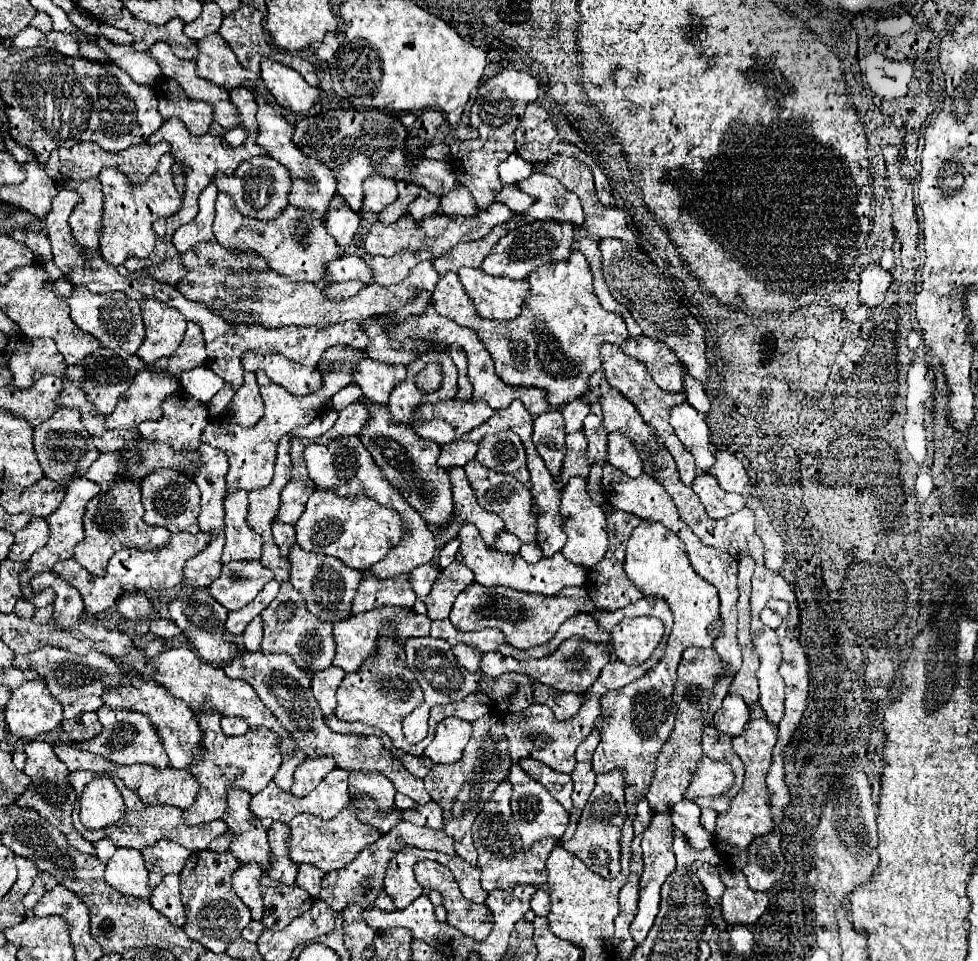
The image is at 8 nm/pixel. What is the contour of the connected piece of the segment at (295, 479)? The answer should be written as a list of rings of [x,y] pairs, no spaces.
[[[302,438],[292,439],[290,449],[292,477],[280,494],[280,510],[278,510],[278,516],[276,516],[280,522],[286,522],[286,524],[298,522],[300,514],[306,508],[306,502],[308,502],[310,494],[316,490],[313,481],[308,477],[305,466],[302,452],[305,447]]]

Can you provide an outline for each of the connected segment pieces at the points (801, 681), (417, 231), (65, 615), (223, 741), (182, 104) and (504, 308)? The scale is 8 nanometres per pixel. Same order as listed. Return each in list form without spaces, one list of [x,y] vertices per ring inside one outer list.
[[[771,599],[767,606],[776,610],[783,618],[782,624],[776,628],[776,634],[780,638],[782,646],[782,664],[780,674],[786,682],[786,712],[780,722],[780,734],[794,734],[798,730],[798,724],[802,720],[802,714],[806,710],[806,698],[808,698],[808,662],[802,652],[802,646],[798,640],[790,640],[786,636],[786,620],[789,605],[785,601]]]
[[[494,202],[488,210],[482,210],[474,218],[472,216],[434,214],[430,218],[424,218],[418,226],[414,226],[414,220],[408,214],[404,214],[400,220],[396,220],[394,224],[388,224],[388,226],[384,226],[382,222],[376,222],[368,232],[364,246],[366,246],[366,254],[372,254],[372,256],[394,256],[398,250],[412,250],[412,252],[430,250],[434,254],[434,258],[438,258],[440,254],[448,252],[458,242],[462,242],[462,240],[470,242],[470,240],[484,238],[492,230],[492,226],[504,224],[512,218],[514,218],[514,212],[508,210],[508,206],[504,206],[500,202]]]
[[[50,570],[34,576],[30,582],[30,588],[52,588],[56,592],[54,618],[58,620],[62,628],[72,626],[84,614],[84,606],[82,606],[82,598],[78,590]]]
[[[204,712],[198,718],[200,730],[204,732],[204,758],[196,760],[190,774],[194,774],[200,782],[200,794],[196,802],[184,810],[184,820],[190,826],[220,820],[226,814],[228,804],[228,788],[236,786],[250,794],[260,792],[266,784],[274,778],[278,766],[282,764],[282,750],[280,750],[280,736],[272,730],[264,728],[250,728],[244,736],[226,736],[220,728],[220,714],[218,712]]]
[[[168,78],[158,80],[154,86],[154,92],[160,102],[158,112],[162,114],[164,120],[180,118],[186,124],[186,128],[190,130],[190,134],[194,134],[194,136],[204,136],[210,132],[210,124],[212,124],[212,106],[210,104],[190,100],[184,94],[184,90]]]
[[[462,268],[458,278],[474,308],[484,318],[516,318],[528,298],[528,282],[494,278],[482,270]]]

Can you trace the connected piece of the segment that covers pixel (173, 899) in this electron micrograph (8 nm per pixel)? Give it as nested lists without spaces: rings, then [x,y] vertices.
[[[174,874],[164,876],[162,882],[152,890],[150,904],[160,914],[164,914],[172,924],[184,926],[184,922],[186,922],[186,910],[184,910],[182,898],[180,898],[180,882],[178,882],[178,876],[174,876]]]

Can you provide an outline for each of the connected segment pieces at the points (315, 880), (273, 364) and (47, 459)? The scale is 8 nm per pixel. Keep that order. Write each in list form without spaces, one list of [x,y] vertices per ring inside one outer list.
[[[302,864],[298,866],[298,878],[296,878],[296,886],[308,890],[308,894],[318,900],[320,898],[320,890],[322,890],[322,878],[324,878],[324,872],[316,866],[310,866],[310,864]]]
[[[244,352],[242,366],[250,372],[264,370],[268,378],[280,386],[284,386],[292,394],[312,394],[322,386],[320,372],[314,366],[300,366],[282,354],[254,354]]]
[[[58,408],[52,414],[52,418],[44,420],[40,426],[34,428],[34,450],[36,450],[36,456],[42,464],[44,474],[52,480],[62,480],[78,470],[86,470],[100,456],[92,438],[88,438],[88,432],[84,430],[80,412],[78,410],[64,410],[64,408]]]

